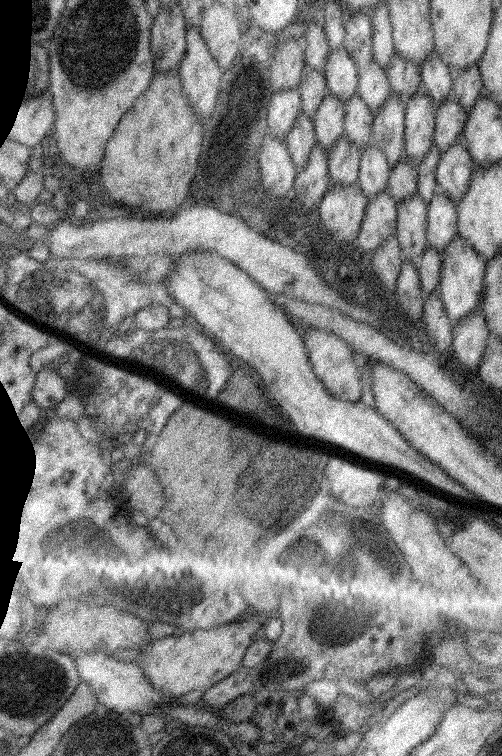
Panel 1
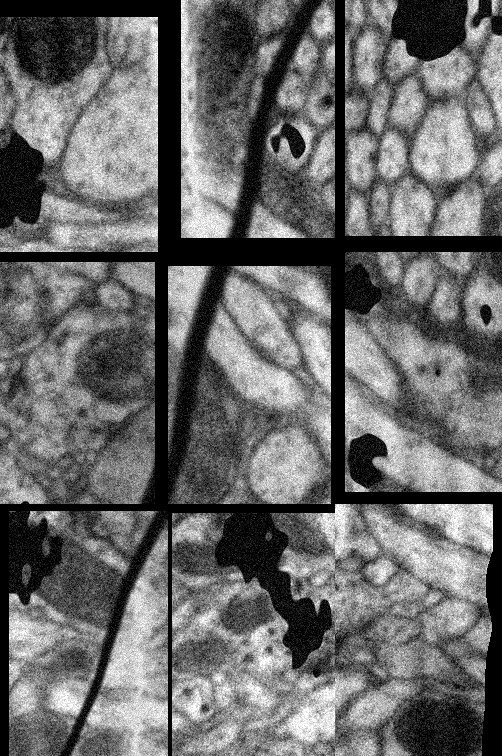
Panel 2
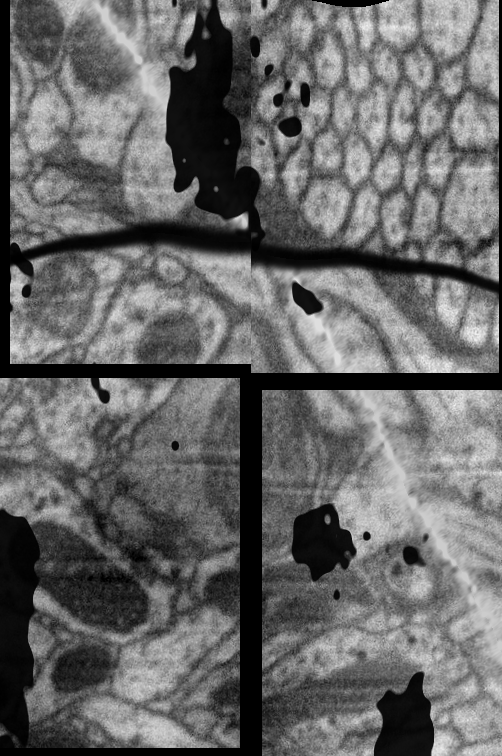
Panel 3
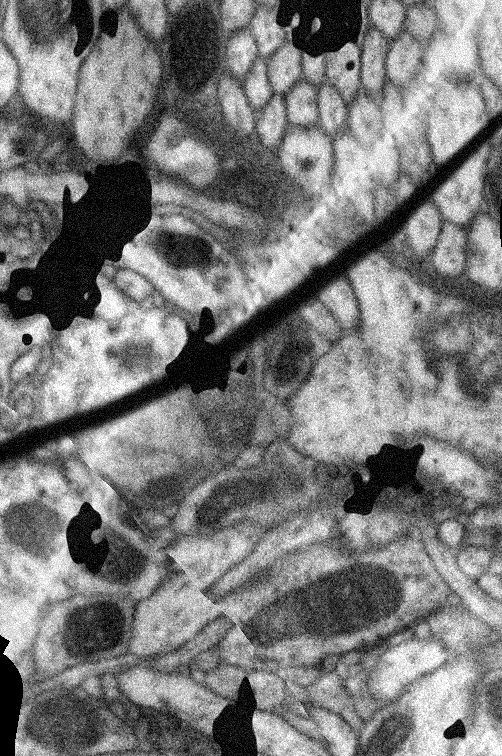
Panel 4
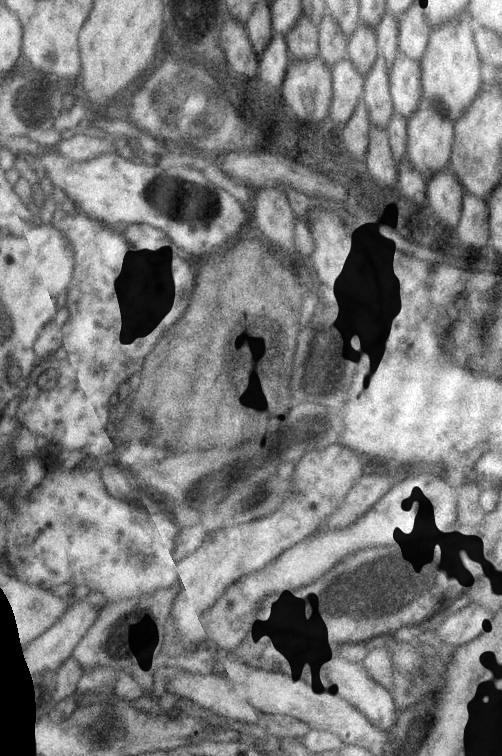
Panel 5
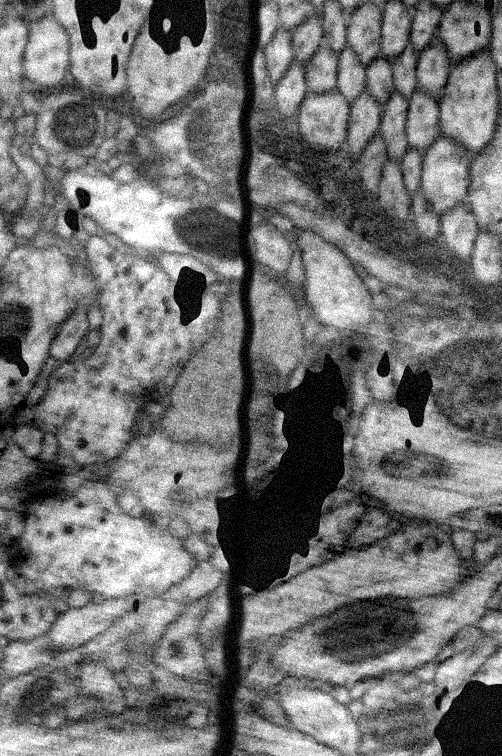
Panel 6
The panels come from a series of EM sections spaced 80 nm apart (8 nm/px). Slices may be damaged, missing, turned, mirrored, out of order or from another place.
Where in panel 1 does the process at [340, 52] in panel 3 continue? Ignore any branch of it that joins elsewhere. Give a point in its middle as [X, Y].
[341, 74]

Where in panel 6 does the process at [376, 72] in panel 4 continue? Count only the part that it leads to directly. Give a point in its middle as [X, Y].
[396, 18]

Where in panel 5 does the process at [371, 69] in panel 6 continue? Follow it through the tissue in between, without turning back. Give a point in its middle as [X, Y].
[361, 45]

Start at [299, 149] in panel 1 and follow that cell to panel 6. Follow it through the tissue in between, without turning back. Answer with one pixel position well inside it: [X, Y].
[278, 54]

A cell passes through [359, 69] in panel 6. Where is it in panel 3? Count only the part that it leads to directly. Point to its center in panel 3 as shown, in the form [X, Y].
[358, 162]

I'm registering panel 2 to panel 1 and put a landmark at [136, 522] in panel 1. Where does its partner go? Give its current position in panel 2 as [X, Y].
[98, 535]

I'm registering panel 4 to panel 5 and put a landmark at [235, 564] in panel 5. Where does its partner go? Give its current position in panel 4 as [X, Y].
[194, 570]

